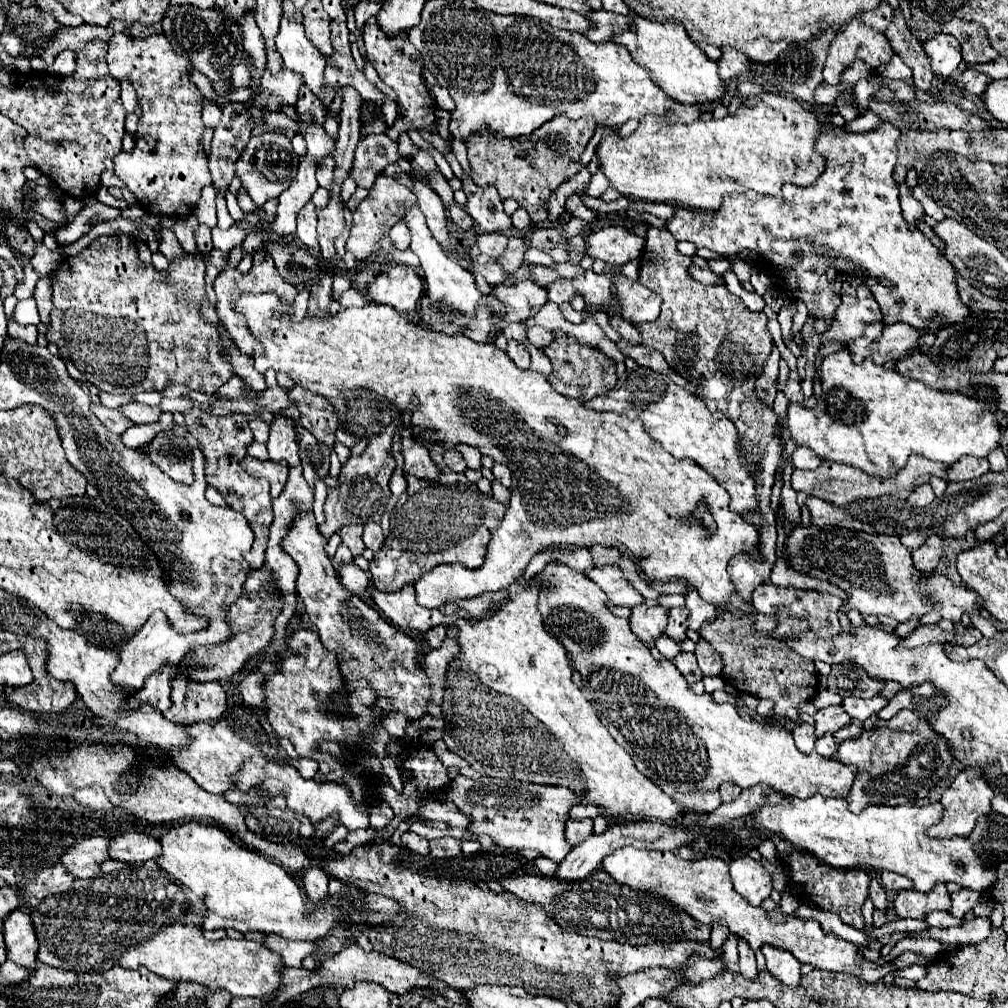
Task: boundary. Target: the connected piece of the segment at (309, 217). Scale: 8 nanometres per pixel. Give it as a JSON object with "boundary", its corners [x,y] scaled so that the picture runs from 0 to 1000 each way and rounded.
{"boundary":[[[305,201],[295,213],[295,237],[307,247],[307,251],[316,253],[316,239],[314,239],[314,211],[313,203]]]}

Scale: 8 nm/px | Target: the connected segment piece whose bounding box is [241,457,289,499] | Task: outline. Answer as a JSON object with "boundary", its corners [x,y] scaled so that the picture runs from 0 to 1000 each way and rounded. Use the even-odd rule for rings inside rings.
{"boundary":[[[243,453],[239,457],[239,461],[247,471],[267,475],[271,495],[279,491],[279,487],[283,483],[283,477],[287,473],[287,463],[283,461],[283,457],[257,457],[253,453]]]}

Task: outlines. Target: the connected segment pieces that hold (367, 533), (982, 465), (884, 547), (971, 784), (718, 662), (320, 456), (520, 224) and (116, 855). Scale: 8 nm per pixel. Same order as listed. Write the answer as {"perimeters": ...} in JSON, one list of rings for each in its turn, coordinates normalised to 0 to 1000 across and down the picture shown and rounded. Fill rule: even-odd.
{"perimeters":[[[[364,519],[362,525],[360,525],[360,539],[362,539],[362,543],[368,545],[368,547],[376,547],[380,537],[382,537],[382,533],[378,529],[378,523],[374,519]]],[[[953,453],[953,457],[949,461],[945,461],[939,471],[938,477],[959,477],[959,475],[969,475],[975,469],[981,467],[981,459],[979,455],[971,455],[971,453]]],[[[791,523],[785,527],[783,537],[779,541],[779,551],[783,553],[783,559],[789,566],[801,568],[813,576],[820,576],[834,586],[840,588],[840,604],[850,604],[852,608],[864,608],[864,610],[880,610],[890,614],[892,618],[900,616],[904,610],[916,612],[922,606],[932,606],[936,614],[943,614],[947,620],[953,616],[955,608],[961,608],[963,612],[971,610],[971,590],[955,580],[945,580],[938,570],[918,570],[912,568],[906,563],[904,549],[894,541],[892,533],[888,531],[866,531],[856,527],[842,527],[834,523]]],[[[963,761],[953,765],[947,775],[941,779],[941,783],[938,783],[936,791],[934,791],[934,799],[936,799],[936,811],[930,818],[926,818],[920,824],[920,830],[926,832],[938,832],[938,830],[959,830],[965,820],[969,811],[977,809],[983,805],[983,793],[985,793],[985,785],[979,779],[979,775],[973,771],[973,765]]],[[[693,634],[689,638],[689,652],[691,652],[691,658],[693,658],[697,670],[715,670],[717,654],[699,634]]],[[[299,426],[297,451],[301,457],[301,473],[313,483],[313,475],[320,475],[326,469],[326,445],[316,439],[305,426]]],[[[517,205],[507,213],[507,219],[509,219],[509,225],[511,225],[511,227],[523,227],[523,225],[527,223],[525,213],[523,213],[521,207],[517,207]]],[[[120,826],[110,832],[108,850],[124,856],[142,856],[160,848],[160,836],[144,826]]]]}

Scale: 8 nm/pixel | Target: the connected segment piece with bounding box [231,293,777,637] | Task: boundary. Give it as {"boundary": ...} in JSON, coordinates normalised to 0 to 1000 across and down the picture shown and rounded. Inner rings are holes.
{"boundary":[[[243,291],[241,295],[235,295],[229,305],[245,316],[245,324],[255,336],[251,356],[257,370],[263,370],[265,366],[279,368],[301,386],[322,396],[334,394],[340,386],[368,386],[398,408],[402,408],[408,394],[414,392],[416,404],[410,408],[408,418],[416,430],[426,430],[426,434],[441,445],[449,445],[459,438],[473,443],[477,451],[487,451],[491,459],[499,459],[507,465],[509,481],[505,505],[495,525],[487,531],[479,561],[475,564],[463,564],[457,559],[447,559],[434,561],[424,566],[412,578],[416,600],[436,604],[443,598],[475,592],[477,588],[499,586],[521,568],[521,563],[531,549],[549,539],[570,543],[610,543],[610,539],[616,539],[622,547],[634,553],[634,566],[644,576],[660,578],[676,574],[701,598],[719,604],[733,604],[737,612],[745,614],[749,628],[757,632],[769,630],[771,612],[755,610],[747,604],[745,596],[737,596],[721,568],[721,559],[731,549],[757,557],[753,549],[753,525],[735,511],[723,507],[721,487],[711,481],[701,467],[688,461],[684,455],[672,457],[666,449],[660,449],[660,445],[656,445],[656,441],[652,441],[652,438],[638,428],[636,418],[626,418],[610,410],[584,408],[576,398],[553,390],[541,372],[527,366],[517,368],[505,352],[491,342],[477,342],[459,332],[443,334],[439,330],[432,330],[430,326],[420,326],[398,314],[386,303],[364,301],[362,305],[340,307],[334,313],[322,311],[320,314],[309,314],[305,311],[297,320],[289,318],[293,311],[291,301],[279,299],[273,291]],[[693,499],[699,501],[711,521],[707,529],[697,521],[697,517],[688,513],[688,505]]]}

